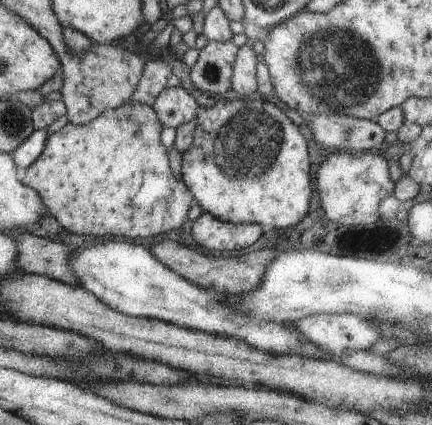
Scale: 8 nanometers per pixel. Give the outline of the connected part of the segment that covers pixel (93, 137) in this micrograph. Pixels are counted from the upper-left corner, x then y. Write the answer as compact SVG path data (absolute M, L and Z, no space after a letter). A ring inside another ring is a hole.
M131 100L117 108L108 109L89 124L68 122L47 137L43 152L22 171L21 182L38 192L48 214L51 212L69 232L127 238L165 234L188 220L189 209L195 200L189 187L173 176L169 165L169 149L160 139L163 129L164 126L152 106Z

